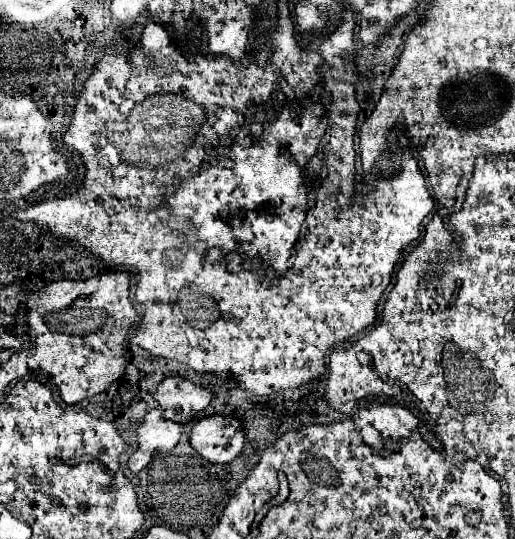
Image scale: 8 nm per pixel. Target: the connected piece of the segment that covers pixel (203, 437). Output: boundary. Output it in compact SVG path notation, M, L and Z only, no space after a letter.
M207 416L191 432L191 446L209 462L231 462L241 454L243 444L245 430L235 416Z

